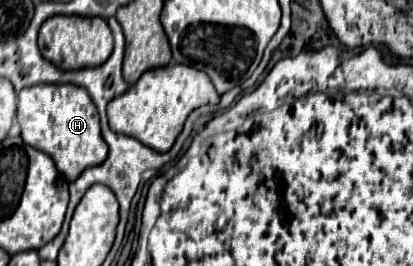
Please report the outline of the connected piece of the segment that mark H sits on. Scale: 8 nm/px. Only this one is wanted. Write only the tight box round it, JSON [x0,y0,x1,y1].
[17,83,109,181]

